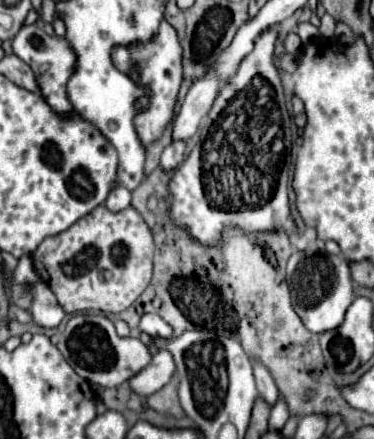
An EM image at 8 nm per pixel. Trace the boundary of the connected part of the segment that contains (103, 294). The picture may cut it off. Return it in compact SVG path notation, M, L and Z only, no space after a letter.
M98 205L66 231L46 237L32 253L32 263L66 313L84 309L122 313L152 279L152 249L152 231L136 209L112 213Z

